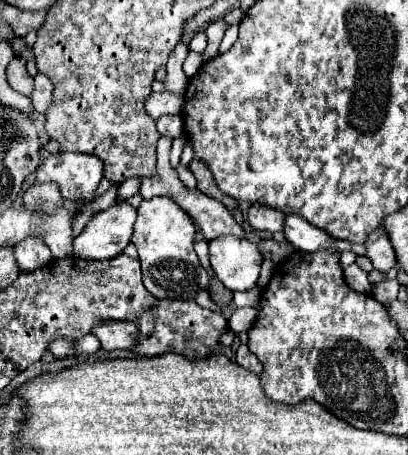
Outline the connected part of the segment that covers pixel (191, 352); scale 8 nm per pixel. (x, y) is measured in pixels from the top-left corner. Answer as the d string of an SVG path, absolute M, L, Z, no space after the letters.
M161 299L157 307L143 313L139 317L139 345L133 349L137 355L161 355L161 353L179 353L187 359L205 359L209 357L223 331L227 331L227 319L221 311L203 309L195 303L195 299L181 301L181 299Z

